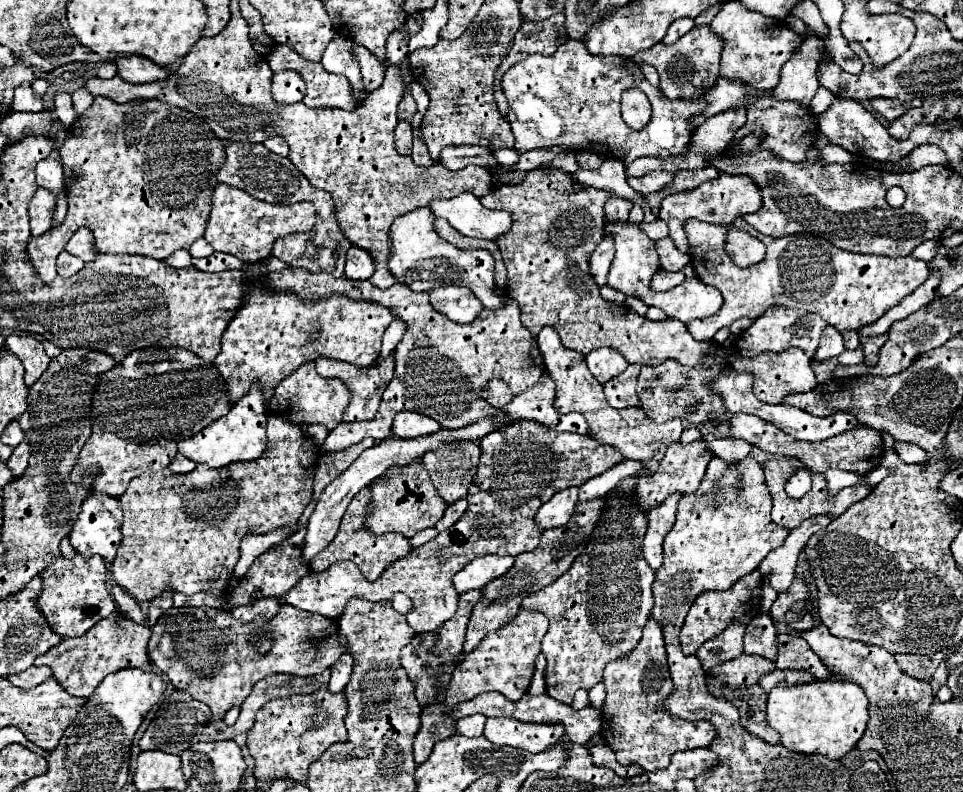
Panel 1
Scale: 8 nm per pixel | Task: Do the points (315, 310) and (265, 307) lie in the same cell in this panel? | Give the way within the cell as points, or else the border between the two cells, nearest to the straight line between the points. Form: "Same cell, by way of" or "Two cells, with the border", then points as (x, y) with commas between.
Same cell, by way of (287, 312), (272, 318), (267, 313)

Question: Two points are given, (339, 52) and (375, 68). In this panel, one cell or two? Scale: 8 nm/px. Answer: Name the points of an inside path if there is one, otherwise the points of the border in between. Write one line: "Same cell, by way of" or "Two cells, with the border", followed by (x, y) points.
Two cells, with the border (353, 43), (351, 45), (352, 54), (355, 56), (356, 62), (359, 64), (360, 72), (362, 75), (362, 84), (364, 84), (365, 89), (368, 92)

